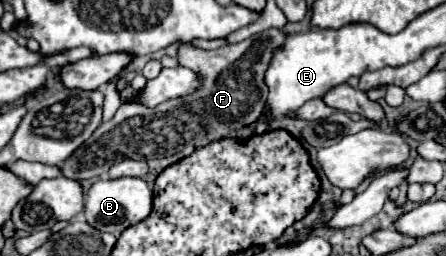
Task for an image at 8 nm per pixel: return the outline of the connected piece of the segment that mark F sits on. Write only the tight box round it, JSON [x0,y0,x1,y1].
[60,29,284,179]

